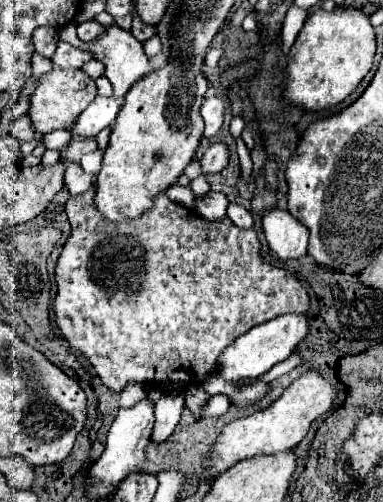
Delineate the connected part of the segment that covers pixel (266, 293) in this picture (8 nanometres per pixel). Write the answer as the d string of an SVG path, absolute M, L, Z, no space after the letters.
M94 188L86 190L80 196L72 196L66 202L66 216L70 220L72 234L66 240L62 254L58 258L58 264L56 264L56 276L54 278L56 278L58 294L54 298L54 314L56 314L56 326L58 326L60 334L64 336L64 340L68 342L68 346L86 356L86 360L92 364L98 378L102 380L102 384L108 390L120 394L130 382L138 382L138 384L144 384L150 388L162 388L162 390L180 390L180 388L186 390L194 384L204 384L204 380L210 378L212 372L216 372L218 356L224 352L224 348L228 348L236 338L246 334L250 328L254 328L256 324L268 322L280 314L288 314L288 312L304 314L304 312L308 312L310 298L308 298L306 288L302 286L302 282L292 272L288 272L284 268L276 268L262 258L260 242L258 242L254 230L242 230L230 218L202 220L202 216L198 216L194 210L168 200L166 194L156 196L154 206L138 220L110 222L98 214L92 198L94 198Z

